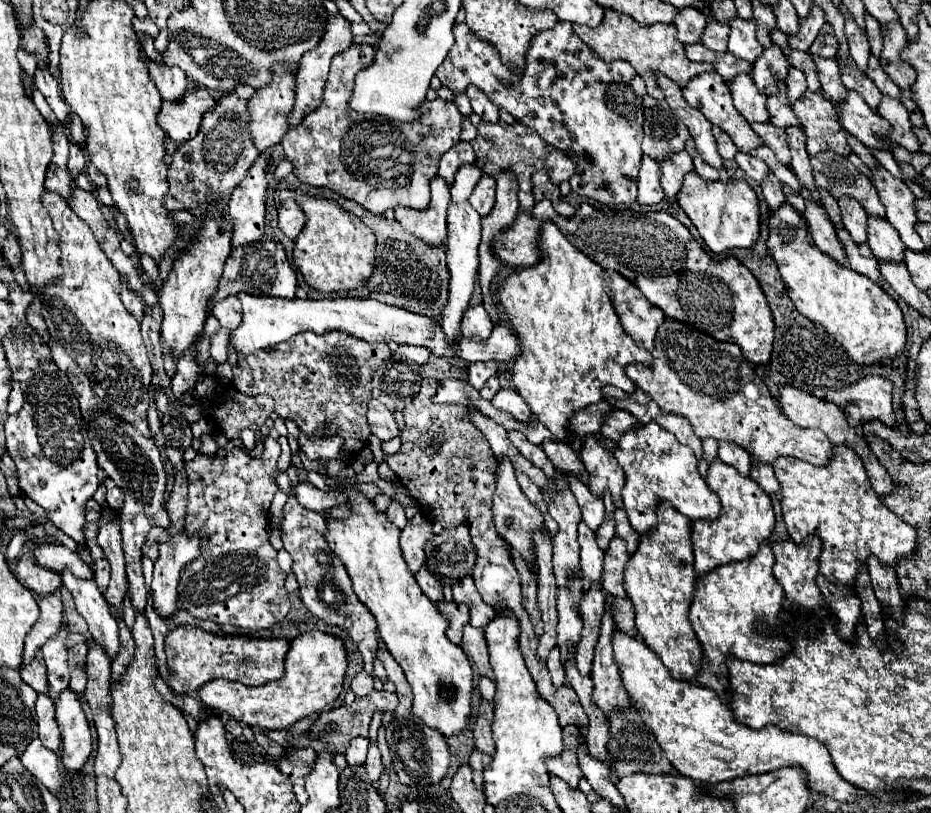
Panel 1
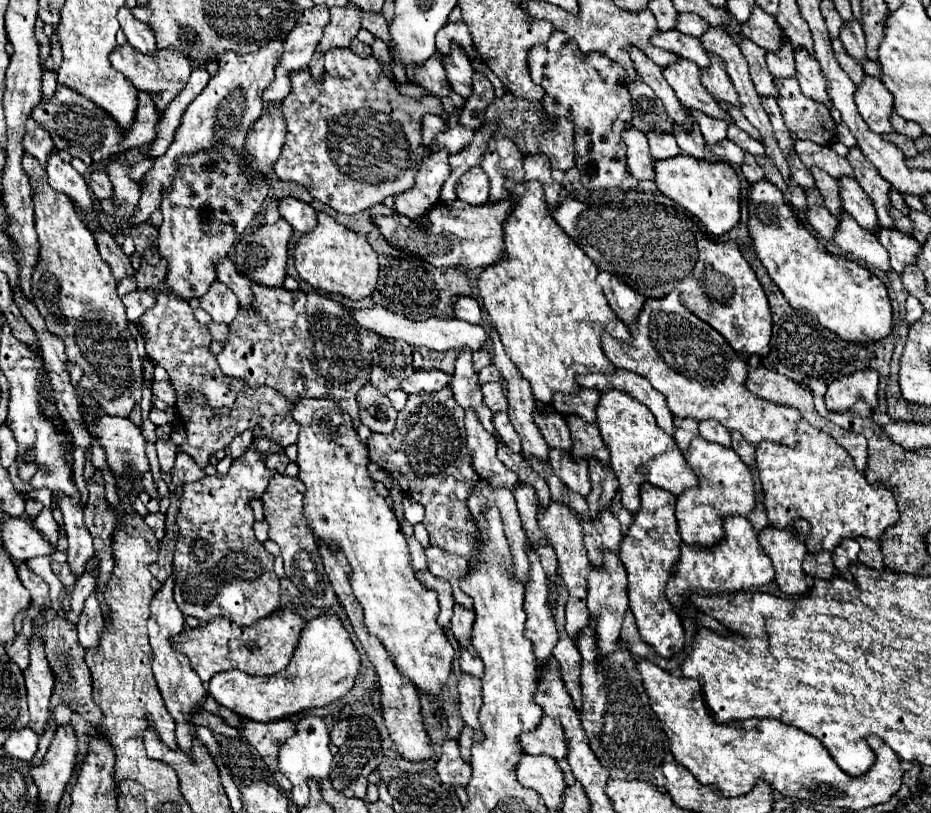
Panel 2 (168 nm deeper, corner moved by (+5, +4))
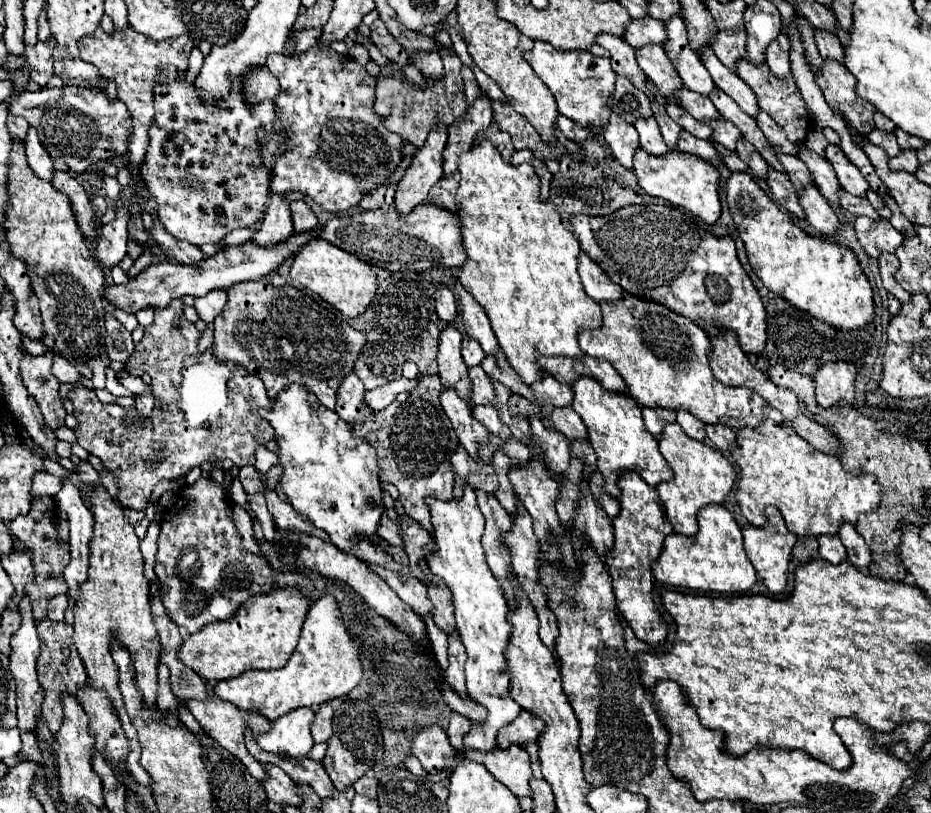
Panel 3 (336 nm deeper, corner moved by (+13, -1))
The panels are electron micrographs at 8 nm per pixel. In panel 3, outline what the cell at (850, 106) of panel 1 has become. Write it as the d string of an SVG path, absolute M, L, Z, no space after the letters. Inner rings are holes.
M780 33L768 47L768 51L764 51L766 55L766 65L770 67L770 71L778 77L788 77L790 75L790 59L788 59L788 49L790 49L790 41L788 37L784 37L784 33Z

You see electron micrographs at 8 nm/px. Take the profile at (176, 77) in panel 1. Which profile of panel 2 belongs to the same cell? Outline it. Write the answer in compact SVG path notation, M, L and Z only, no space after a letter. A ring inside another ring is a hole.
M122 6L120 12L118 12L118 22L120 22L120 28L124 30L130 46L138 48L142 54L146 56L154 56L156 54L156 40L154 40L154 34L148 30L148 26L140 20L136 20L132 16L132 12Z

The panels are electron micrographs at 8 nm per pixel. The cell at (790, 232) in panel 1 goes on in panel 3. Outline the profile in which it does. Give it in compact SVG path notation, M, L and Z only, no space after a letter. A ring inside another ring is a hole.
M732 173L724 193L736 229L746 245L748 261L768 289L820 321L838 329L844 327L844 331L862 327L874 319L872 287L852 249L808 235L776 207L748 173Z

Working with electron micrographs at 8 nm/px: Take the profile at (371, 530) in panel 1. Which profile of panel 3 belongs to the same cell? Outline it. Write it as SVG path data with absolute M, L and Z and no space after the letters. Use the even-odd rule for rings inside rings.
M288 385L278 393L270 409L260 409L260 415L268 419L274 429L278 459L284 469L280 485L284 487L292 507L306 515L316 527L324 529L330 535L330 541L348 553L354 553L366 563L378 563L388 569L400 571L402 567L392 561L388 553L378 547L372 547L368 541L352 543L350 539L358 533L374 535L382 505L368 503L368 497L374 497L376 503L382 497L376 451L368 447L366 441L360 441L336 411L320 405L318 397L312 395L302 385Z

